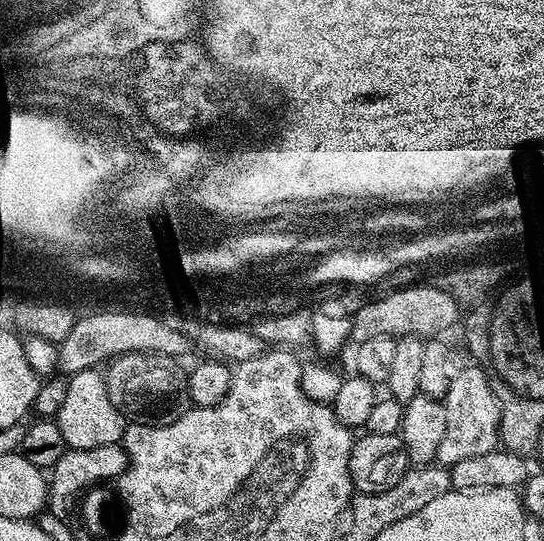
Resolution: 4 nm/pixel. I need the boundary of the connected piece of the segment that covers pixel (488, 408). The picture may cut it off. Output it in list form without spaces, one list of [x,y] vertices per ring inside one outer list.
[[[470,365],[450,377],[449,391],[443,399],[447,412],[447,429],[443,431],[443,441],[439,444],[437,462],[446,468],[467,456],[483,456],[483,452],[491,452],[499,444],[500,411],[493,404],[498,398],[494,383],[480,365]]]

